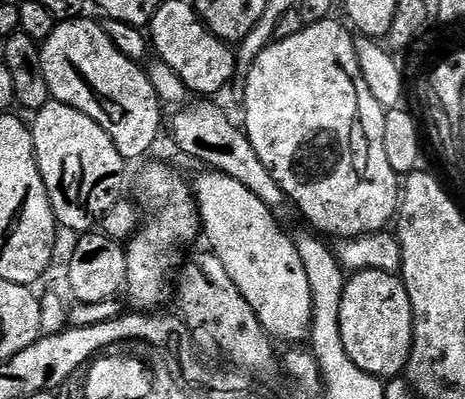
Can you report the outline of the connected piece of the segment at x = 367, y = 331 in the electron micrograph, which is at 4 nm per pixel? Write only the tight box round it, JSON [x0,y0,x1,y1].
[339,270,413,379]

